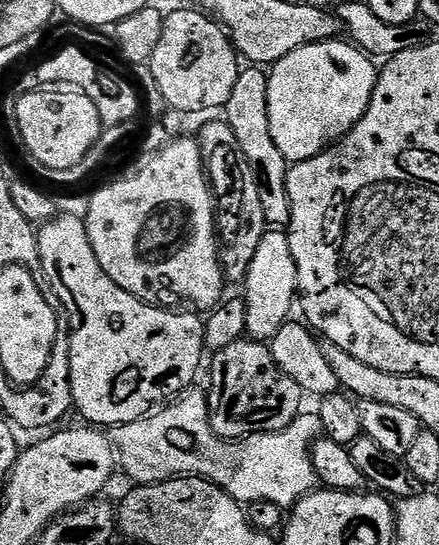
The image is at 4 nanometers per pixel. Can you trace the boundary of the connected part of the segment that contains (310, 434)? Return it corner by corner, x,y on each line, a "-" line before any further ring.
191,387
173,403
113,430
112,440
121,472
123,469
134,480
135,486
158,485
161,481
170,481
173,477
193,475
203,481
211,481
213,485
219,485
223,491
240,502
267,501
276,503
283,511
289,510
301,497
307,497
314,492
320,480
314,470
310,449
314,442
323,436
322,421
317,412
299,413
297,419
279,433
253,433
251,437
243,437
241,441
224,441
214,434
210,425
207,390
198,388

